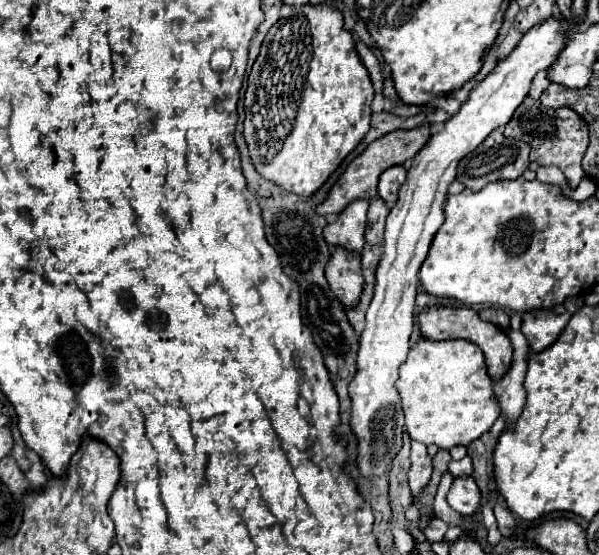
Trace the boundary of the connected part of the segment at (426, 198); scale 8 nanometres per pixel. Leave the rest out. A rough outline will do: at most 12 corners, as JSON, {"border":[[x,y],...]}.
{"border":[[549,18],[417,152],[387,216],[349,382],[357,466],[401,448],[417,272],[459,160],[565,46]]}

